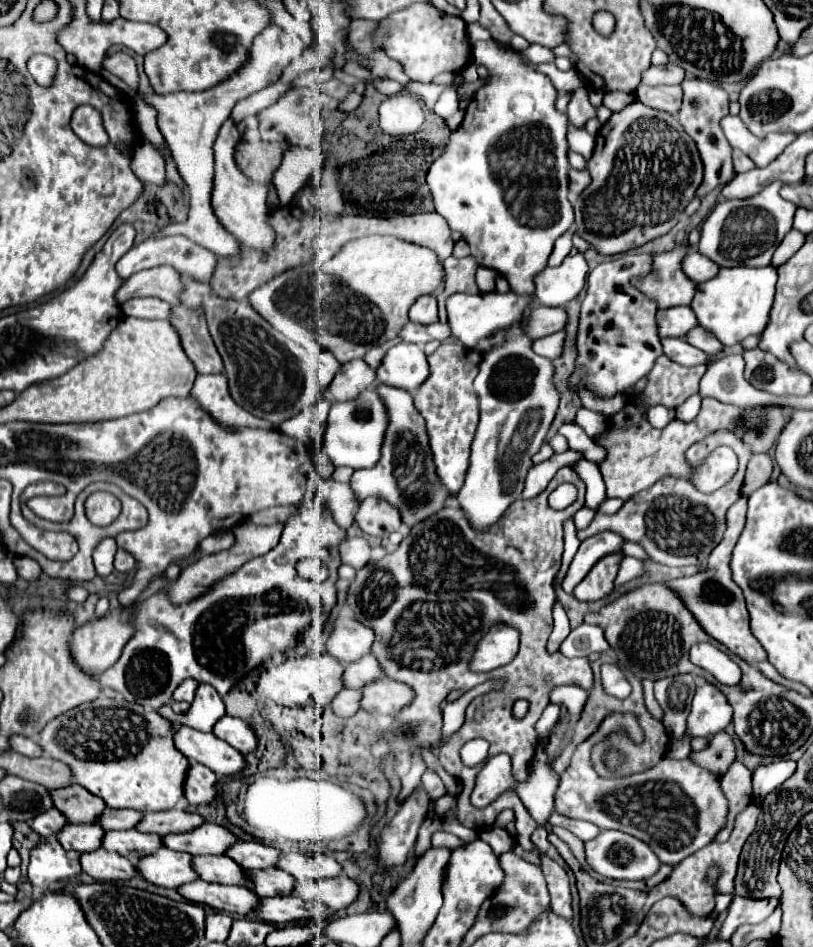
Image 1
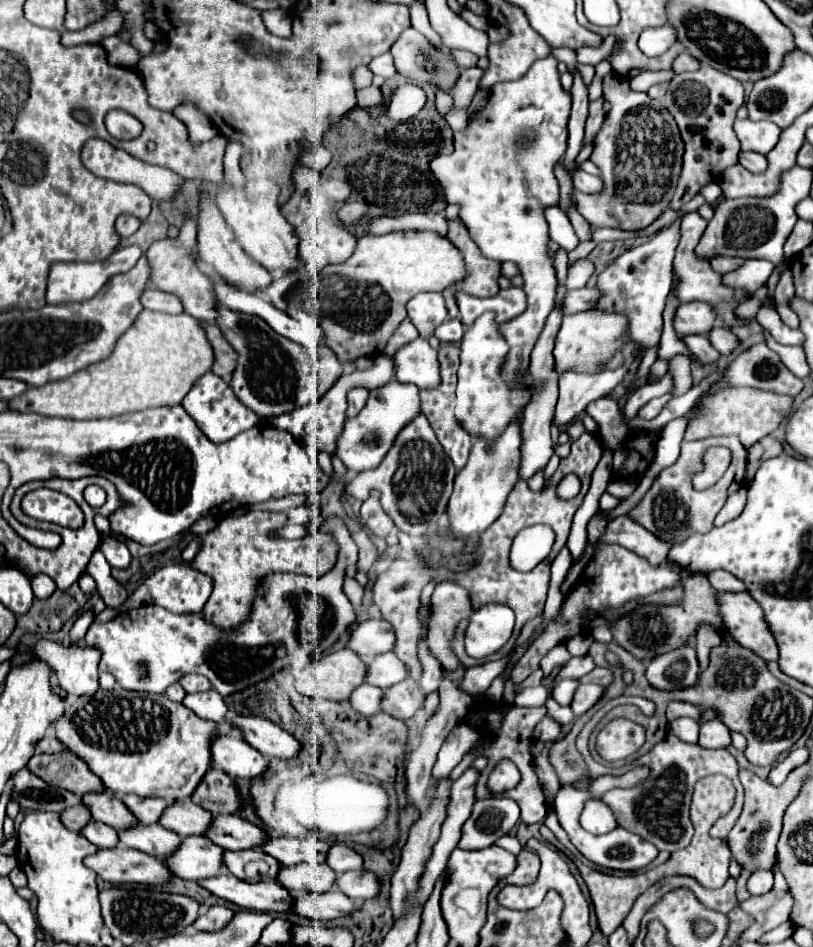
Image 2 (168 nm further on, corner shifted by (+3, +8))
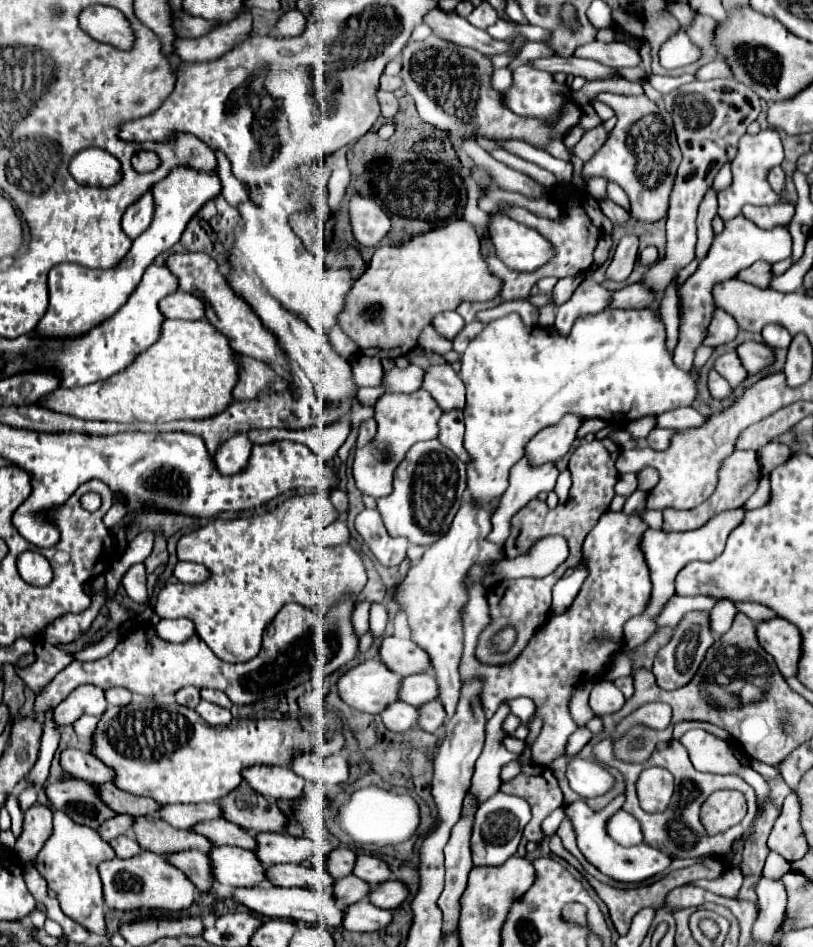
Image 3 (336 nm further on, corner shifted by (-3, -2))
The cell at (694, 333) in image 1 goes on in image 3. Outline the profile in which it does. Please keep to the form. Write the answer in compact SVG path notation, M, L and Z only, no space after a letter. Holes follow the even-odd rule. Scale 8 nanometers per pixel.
M744 342L736 348L736 354L742 362L742 366L748 370L748 374L756 374L762 368L770 366L774 356L772 356L772 348L766 344L758 344L758 342Z

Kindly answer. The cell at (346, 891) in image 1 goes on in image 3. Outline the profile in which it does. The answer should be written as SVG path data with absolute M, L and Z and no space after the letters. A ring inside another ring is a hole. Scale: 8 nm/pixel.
M386 880L380 886L372 886L368 900L384 910L394 910L398 908L404 900L408 898L408 888L406 884L398 882L398 880Z

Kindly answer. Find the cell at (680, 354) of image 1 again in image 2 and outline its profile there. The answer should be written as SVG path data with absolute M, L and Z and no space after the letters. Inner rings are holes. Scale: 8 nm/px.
M704 334L684 336L682 340L686 342L686 346L690 348L690 352L692 352L702 364L712 364L712 362L716 362L716 360L720 358L720 352L710 344L708 336L704 336Z

